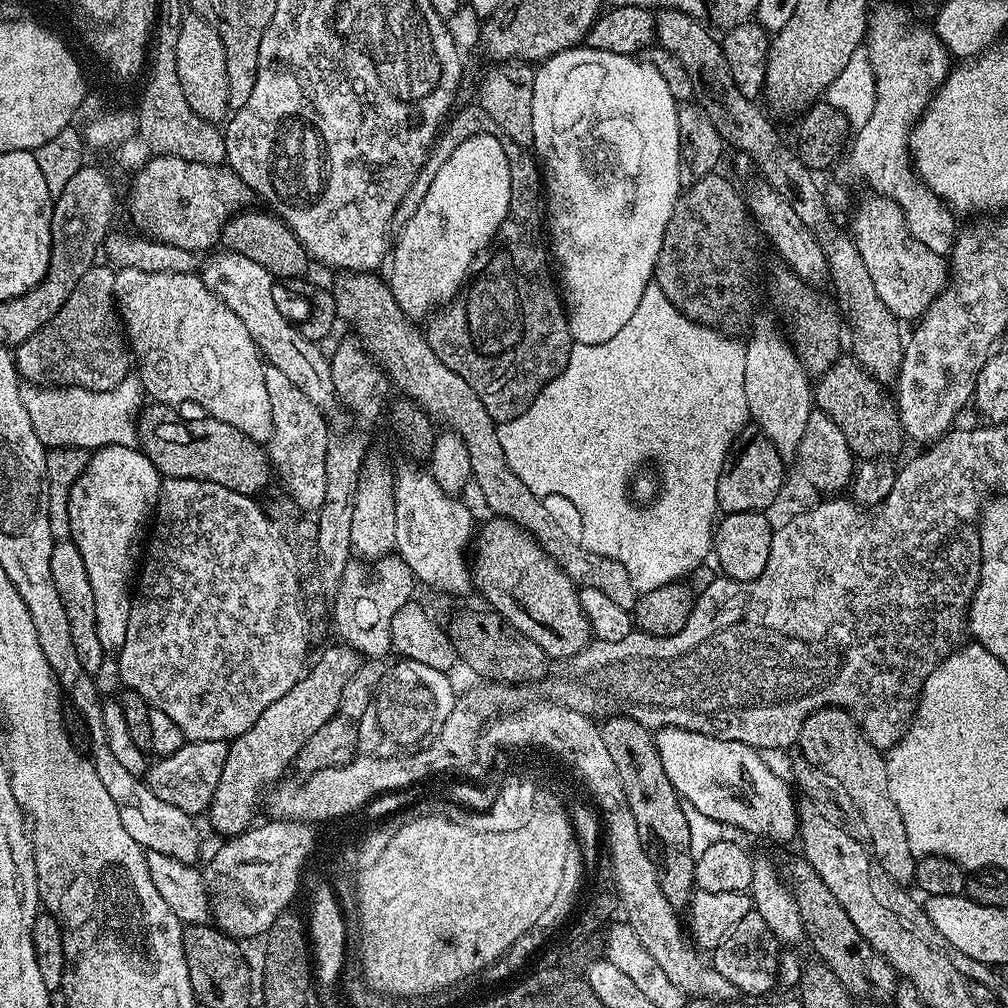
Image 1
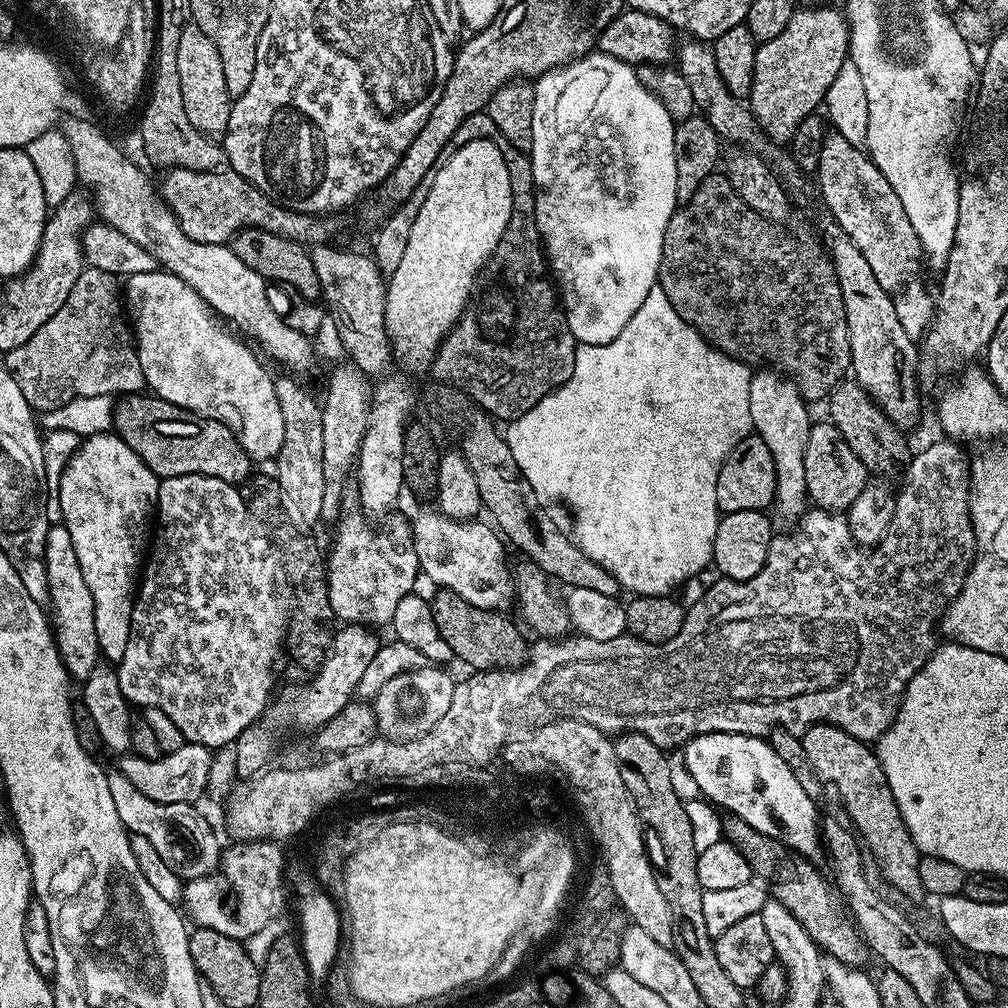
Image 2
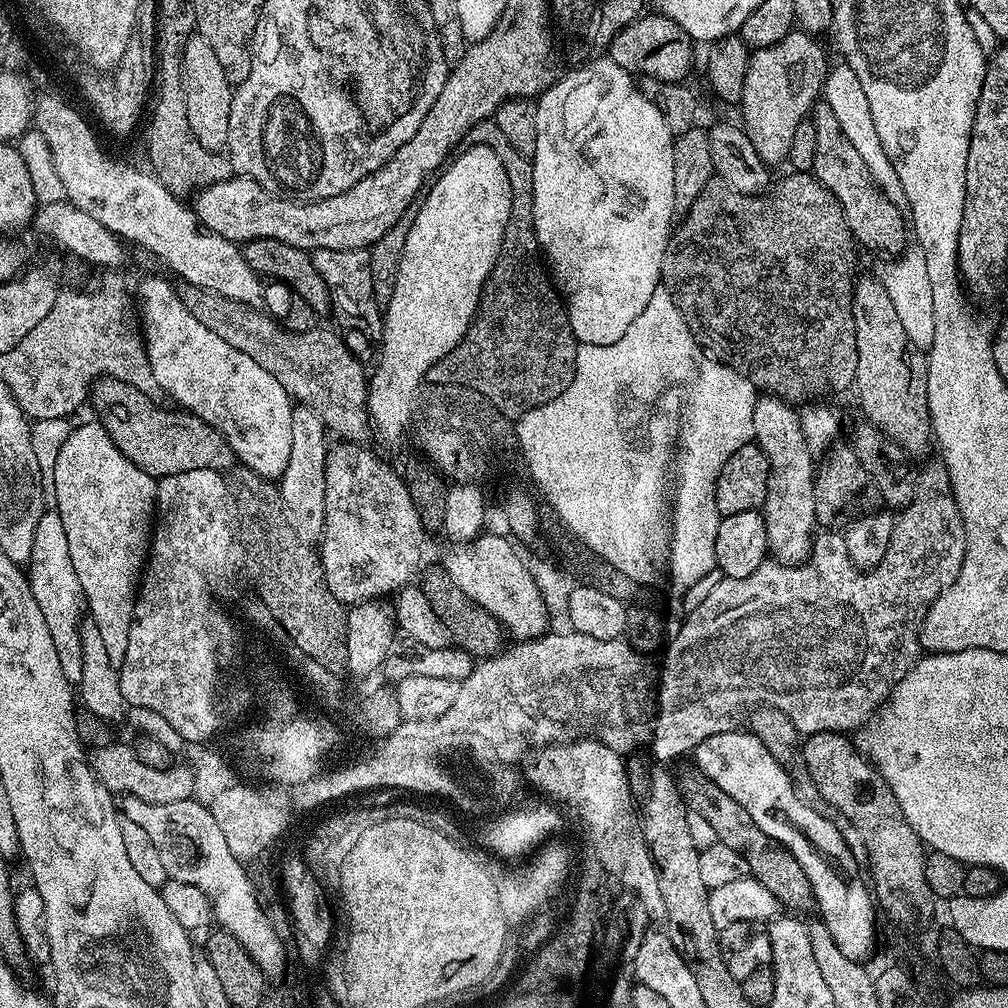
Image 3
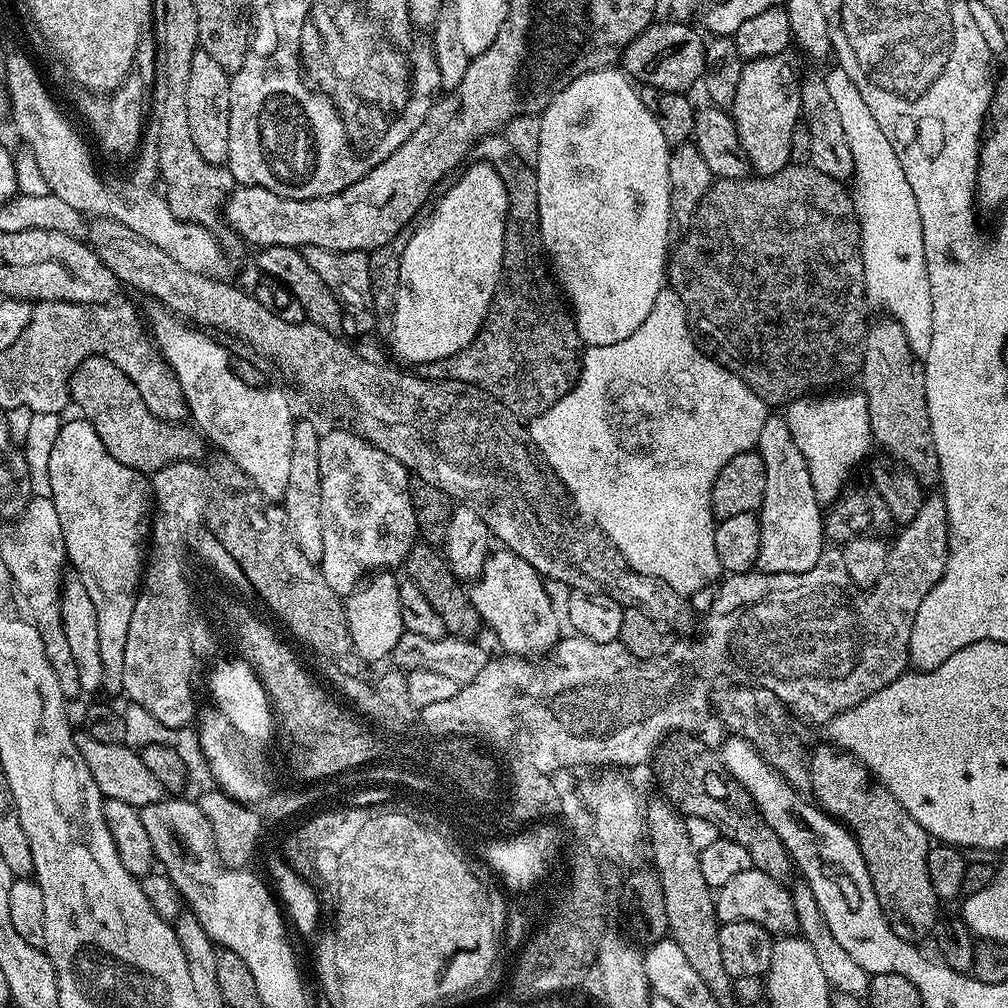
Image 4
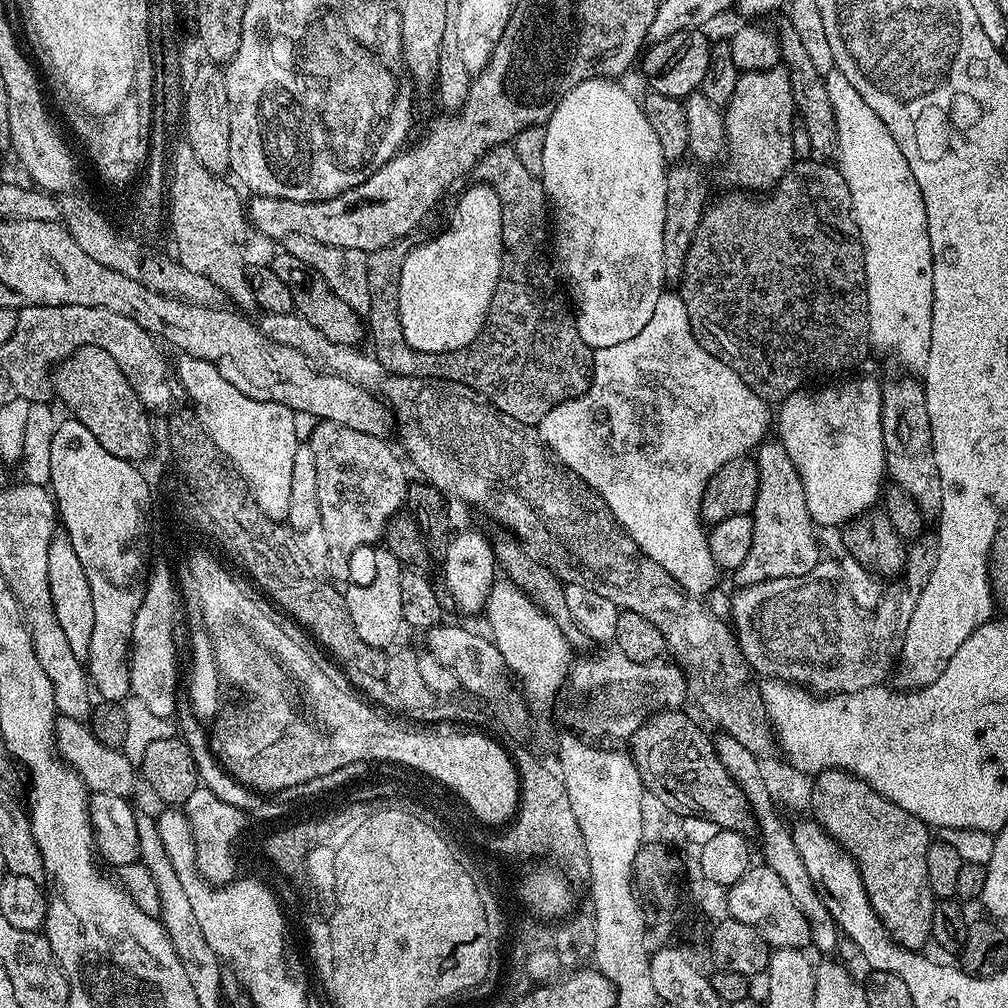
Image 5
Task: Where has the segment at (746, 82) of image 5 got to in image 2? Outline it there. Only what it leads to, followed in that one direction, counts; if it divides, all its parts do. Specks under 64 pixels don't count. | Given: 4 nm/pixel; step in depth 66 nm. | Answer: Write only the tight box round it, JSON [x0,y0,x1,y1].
[746,6,849,142]

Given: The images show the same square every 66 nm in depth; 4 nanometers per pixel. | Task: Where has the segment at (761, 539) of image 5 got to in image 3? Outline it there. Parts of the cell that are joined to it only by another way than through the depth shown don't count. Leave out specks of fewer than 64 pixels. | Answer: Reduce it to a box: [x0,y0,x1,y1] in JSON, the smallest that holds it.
[754,395,817,564]

